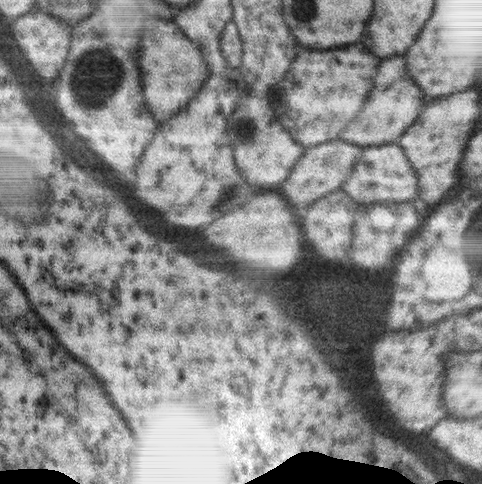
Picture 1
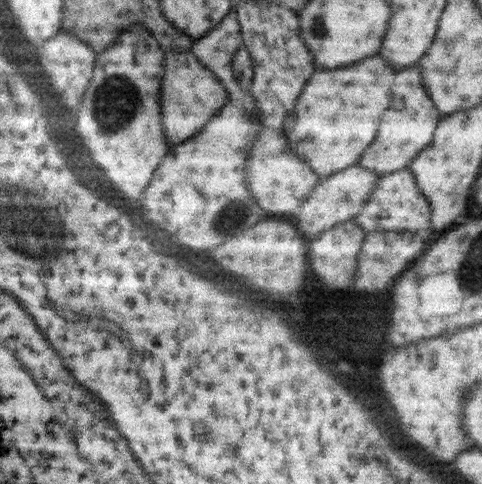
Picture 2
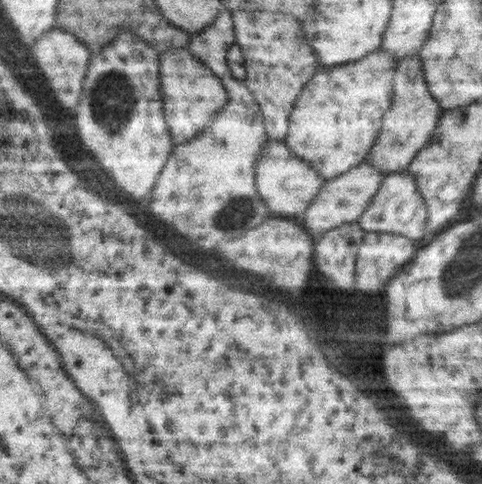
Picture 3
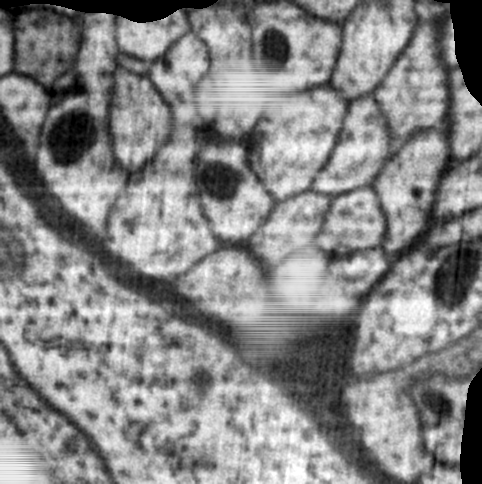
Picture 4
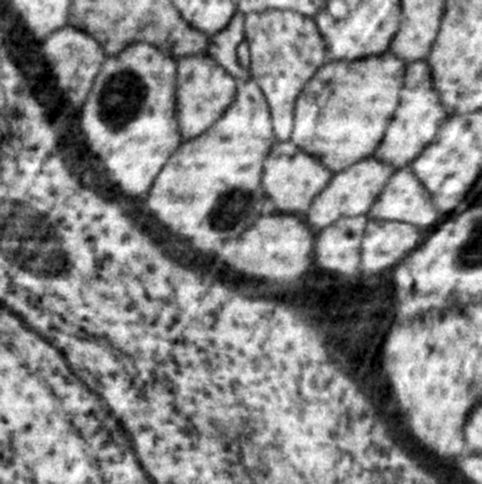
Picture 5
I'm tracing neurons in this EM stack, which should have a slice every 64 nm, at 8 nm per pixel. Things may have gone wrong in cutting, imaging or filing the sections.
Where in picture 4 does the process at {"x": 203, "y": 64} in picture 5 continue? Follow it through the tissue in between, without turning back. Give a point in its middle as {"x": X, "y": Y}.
{"x": 139, "y": 123}

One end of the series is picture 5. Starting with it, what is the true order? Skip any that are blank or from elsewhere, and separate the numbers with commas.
5, 3, 2, 1, 4

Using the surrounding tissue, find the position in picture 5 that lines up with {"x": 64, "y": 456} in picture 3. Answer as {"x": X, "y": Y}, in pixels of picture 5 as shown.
{"x": 80, "y": 453}

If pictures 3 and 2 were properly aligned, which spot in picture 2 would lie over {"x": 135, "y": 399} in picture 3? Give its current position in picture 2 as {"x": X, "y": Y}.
{"x": 141, "y": 398}

